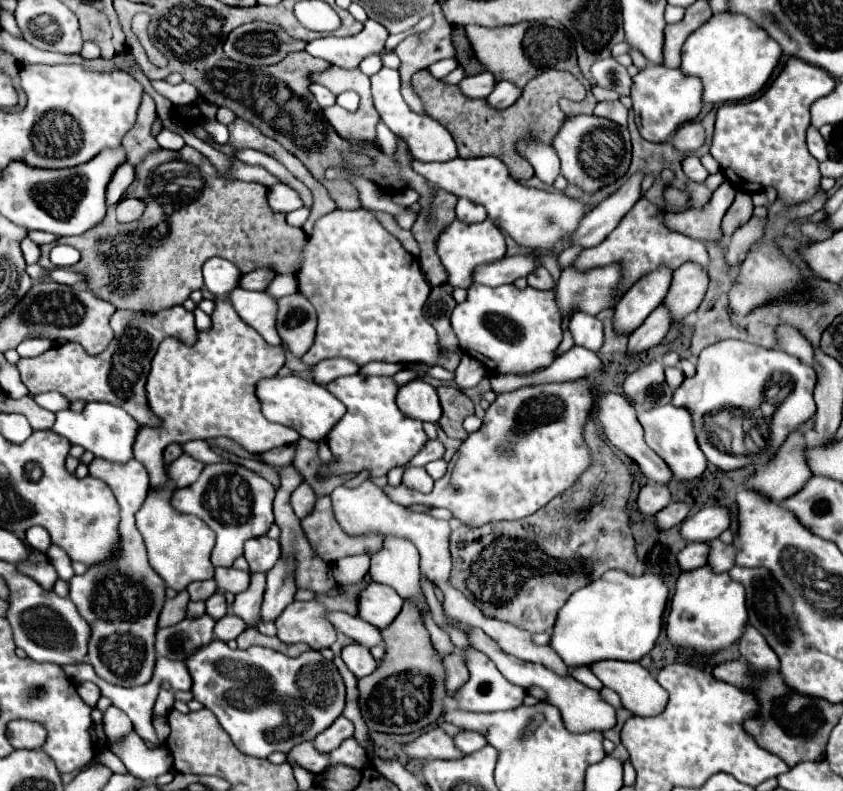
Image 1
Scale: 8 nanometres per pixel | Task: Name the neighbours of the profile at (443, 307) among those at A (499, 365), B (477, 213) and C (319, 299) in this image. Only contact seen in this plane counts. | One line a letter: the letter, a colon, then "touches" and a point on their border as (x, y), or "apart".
A: touches (452, 327)
B: apart
C: touches (433, 326)

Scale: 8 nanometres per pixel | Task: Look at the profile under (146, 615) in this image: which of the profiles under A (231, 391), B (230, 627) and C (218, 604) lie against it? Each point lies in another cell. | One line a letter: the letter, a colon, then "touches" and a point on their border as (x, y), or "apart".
A: touches (145, 469)
B: apart
C: apart

